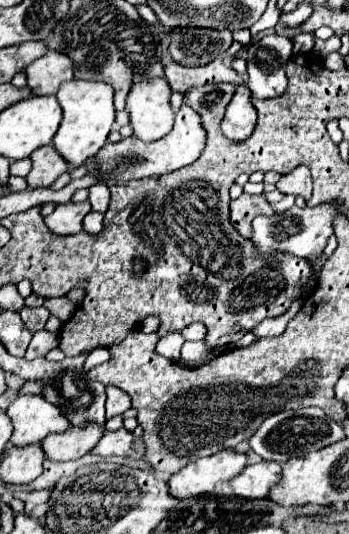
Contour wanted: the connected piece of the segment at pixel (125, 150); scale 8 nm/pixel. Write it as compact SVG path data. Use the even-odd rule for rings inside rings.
M182 106L176 112L176 124L172 128L170 134L166 134L160 140L154 142L142 142L140 138L122 138L116 144L106 144L98 156L88 158L88 166L92 166L96 170L96 178L98 182L108 184L112 182L132 182L132 180L142 180L142 178L150 178L150 176L160 176L160 174L168 174L174 170L180 170L188 164L194 162L194 158L198 158L204 150L204 142L206 142L206 132L202 128L200 116L190 108L190 106Z

